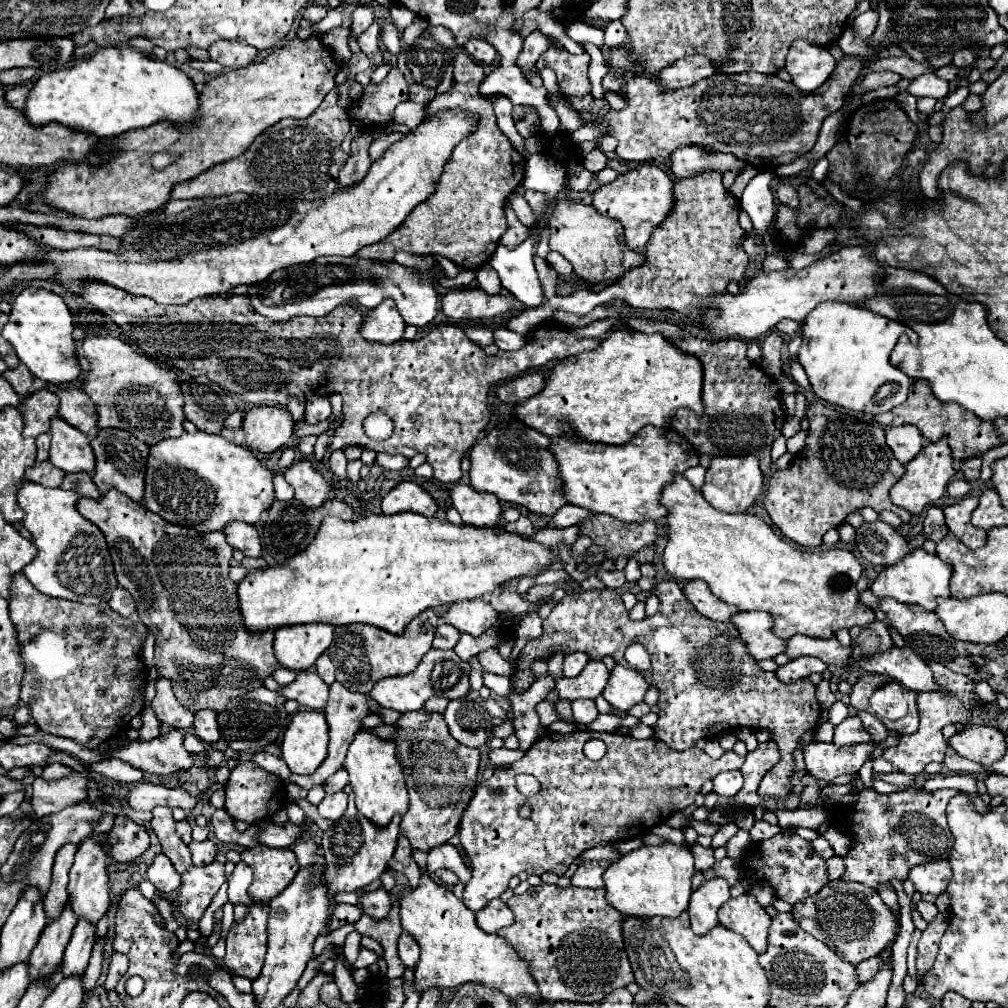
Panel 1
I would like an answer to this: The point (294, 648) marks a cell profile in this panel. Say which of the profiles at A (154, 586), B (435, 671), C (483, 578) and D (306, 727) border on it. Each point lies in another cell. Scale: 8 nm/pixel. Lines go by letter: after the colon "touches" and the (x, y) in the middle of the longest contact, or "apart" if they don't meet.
A: touches (273, 650)
B: apart
C: touches (305, 623)
D: apart

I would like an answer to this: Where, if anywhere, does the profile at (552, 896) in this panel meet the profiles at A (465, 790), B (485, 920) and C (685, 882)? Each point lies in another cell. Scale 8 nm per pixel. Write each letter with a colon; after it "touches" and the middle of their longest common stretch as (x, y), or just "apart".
A: apart
B: touches (513, 917)
C: touches (611, 904)

